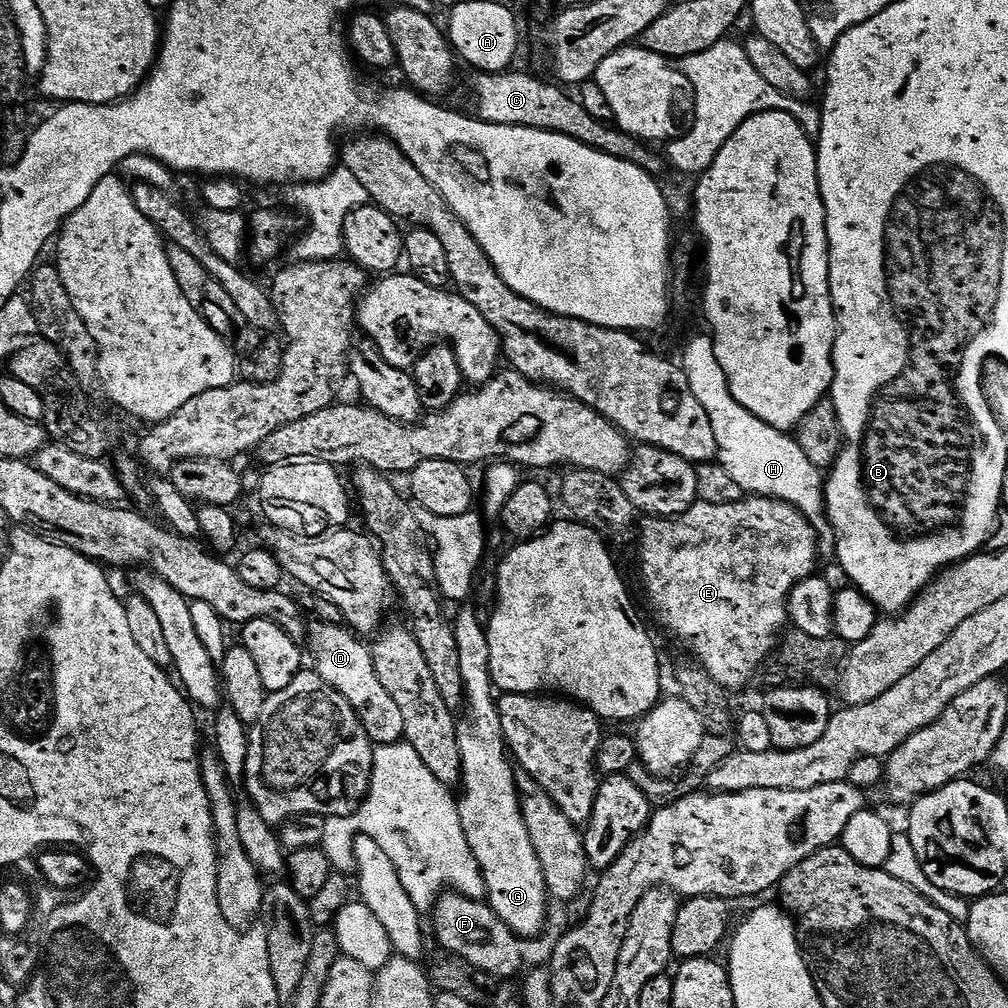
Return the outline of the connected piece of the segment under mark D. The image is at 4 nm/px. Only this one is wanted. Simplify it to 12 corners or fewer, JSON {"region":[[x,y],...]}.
{"region":[[341,625],[306,632],[314,670],[358,714],[373,745],[404,740],[406,718],[372,649]]}

